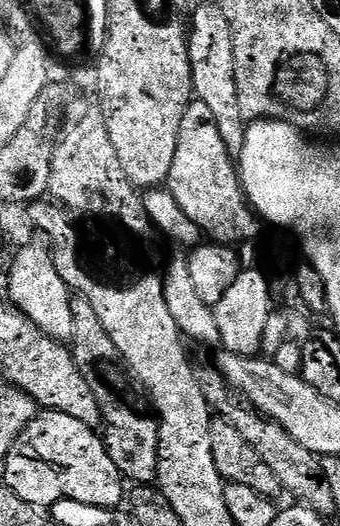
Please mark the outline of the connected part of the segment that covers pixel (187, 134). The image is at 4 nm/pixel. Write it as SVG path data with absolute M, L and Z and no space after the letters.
M192 99L191 105L185 110L185 118L181 118L181 130L179 131L179 137L177 138L177 154L173 154L173 170L167 175L167 184L169 185L169 191L173 198L176 199L177 204L181 206L182 210L189 216L189 218L196 223L203 234L215 242L247 242L252 239L251 235L255 232L255 220L257 221L256 213L253 211L246 192L243 191L243 183L239 180L239 169L236 161L233 159L233 153L229 151L225 144L225 138L221 136L221 130L217 128L217 118L213 116L213 110L209 106L205 106L205 102L201 102L199 99Z

